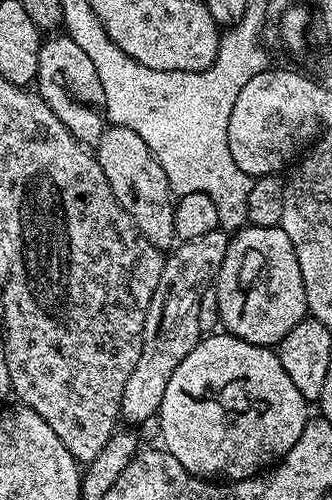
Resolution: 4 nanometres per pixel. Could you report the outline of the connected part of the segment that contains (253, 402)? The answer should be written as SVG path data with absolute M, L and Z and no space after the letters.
M215 331L199 340L197 347L193 347L193 351L189 351L189 355L185 355L185 359L181 359L177 371L173 371L173 379L169 379L169 387L165 387L165 399L161 399L157 414L159 433L163 436L162 448L171 453L173 459L177 459L177 463L181 463L181 467L185 467L185 471L189 471L195 477L222 479L227 483L244 481L246 477L251 477L251 461L259 461L259 453L263 453L263 433L269 428L267 405L283 405L286 401L299 403L303 401L303 396L301 391L297 391L293 379L289 379L289 375L285 375L285 367L281 367L281 359L274 348L265 345L254 345L248 341L243 341L240 337L232 337L226 331Z

